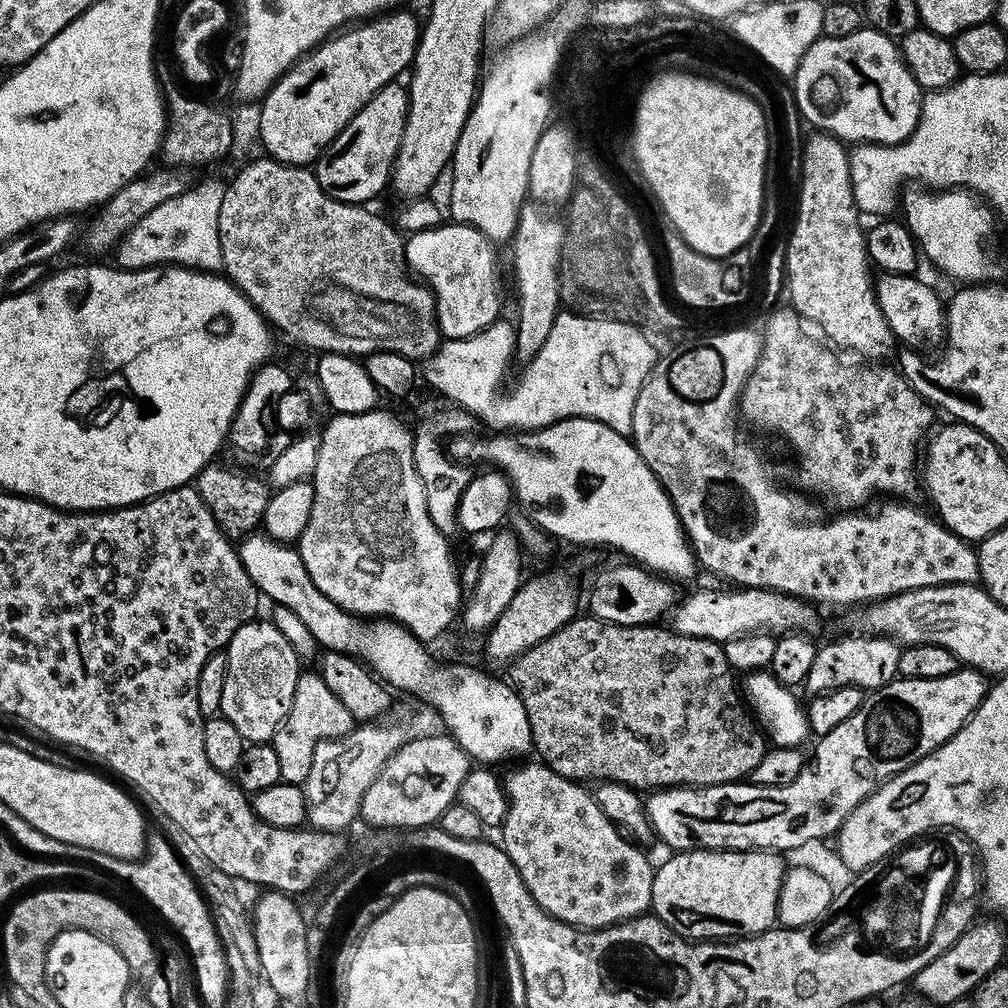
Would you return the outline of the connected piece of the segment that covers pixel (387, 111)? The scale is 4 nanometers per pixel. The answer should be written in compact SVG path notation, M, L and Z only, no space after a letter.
M403 83L386 85L330 142L315 161L314 171L322 190L335 200L347 204L367 205L383 188L387 189L392 175L392 164L396 161L398 146L402 142L402 130L406 126L408 113L408 90Z

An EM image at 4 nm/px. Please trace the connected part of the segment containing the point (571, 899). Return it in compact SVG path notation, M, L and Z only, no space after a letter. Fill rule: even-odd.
M543 762L535 763L528 764L525 768L514 769L504 780L504 789L508 792L508 813L504 819L502 829L502 835L504 835L502 847L504 853L514 862L514 866L518 866L518 874L522 874L522 882L526 882L530 894L536 900L536 904L546 909L554 918L558 918L567 924L572 924L575 928L581 930L608 928L611 924L623 924L625 920L633 920L636 916L645 915L652 906L652 873L654 864L651 864L639 852L638 849L640 848L631 839L627 838L627 840L624 840L625 833L601 810L593 793L589 789L584 789L587 787L581 786L577 781L567 780L564 776L558 775L553 768L548 767Z

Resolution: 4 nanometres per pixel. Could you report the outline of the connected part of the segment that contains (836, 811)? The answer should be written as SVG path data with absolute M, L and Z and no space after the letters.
M961 666L946 678L906 680L897 678L876 691L869 691L862 706L846 718L830 734L815 741L816 753L810 756L802 774L786 786L766 786L763 782L737 782L709 784L707 786L677 786L653 791L643 801L644 812L652 831L664 844L676 852L690 852L694 848L750 852L767 850L787 854L810 839L827 841L839 833L849 814L876 788L893 776L917 764L952 737L967 720L972 719L976 708L983 702L990 687L985 673Z

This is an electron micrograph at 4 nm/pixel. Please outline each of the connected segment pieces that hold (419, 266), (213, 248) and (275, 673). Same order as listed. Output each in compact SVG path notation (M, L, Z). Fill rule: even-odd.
M444 222L438 228L413 232L407 237L404 253L409 269L431 288L432 295L436 297L436 321L441 337L461 340L472 336L496 323L501 315L500 276L496 273L496 252L492 248L495 248L493 241L486 239L478 229L455 222Z
M204 180L200 185L189 187L187 192L170 198L170 202L162 202L155 210L150 210L146 218L142 218L130 231L125 233L114 247L115 263L122 268L138 270L157 266L179 266L197 272L219 273L223 269L222 238L218 234L218 213L222 211L222 198L226 184L220 180Z
M251 620L230 638L226 649L226 687L222 689L220 707L222 715L234 722L245 742L253 744L271 741L294 702L294 690L302 671L302 660L290 646L288 637L283 636L275 624L264 620Z

